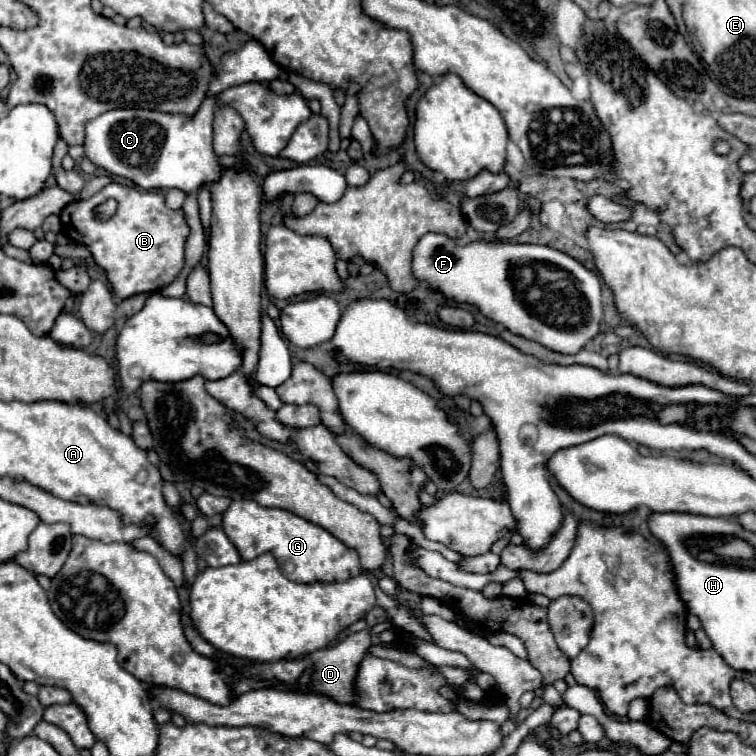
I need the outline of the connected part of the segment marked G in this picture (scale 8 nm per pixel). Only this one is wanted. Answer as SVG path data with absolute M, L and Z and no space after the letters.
M250 499L232 501L230 507L222 513L222 529L226 537L236 545L244 561L252 561L264 553L272 553L282 573L296 583L346 581L362 573L360 559L354 549L346 547L326 529L284 509L260 507L256 501Z

